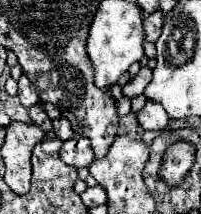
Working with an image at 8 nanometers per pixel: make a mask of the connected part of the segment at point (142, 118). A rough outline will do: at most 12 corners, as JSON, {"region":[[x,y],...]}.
{"region":[[153,101],[137,113],[143,131],[163,131],[167,111]]}

